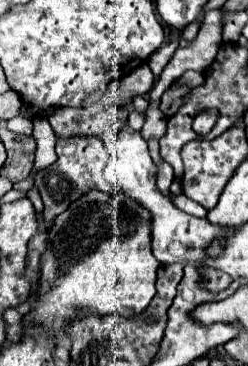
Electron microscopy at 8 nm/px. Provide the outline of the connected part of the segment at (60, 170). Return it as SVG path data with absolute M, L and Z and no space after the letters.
M58 137L56 139L56 155L58 159L36 173L32 173L34 187L40 191L40 197L44 201L44 221L50 225L50 221L60 215L68 205L86 193L90 187L98 187L102 191L110 191L102 179L102 169L106 163L106 149L102 145L100 137Z

